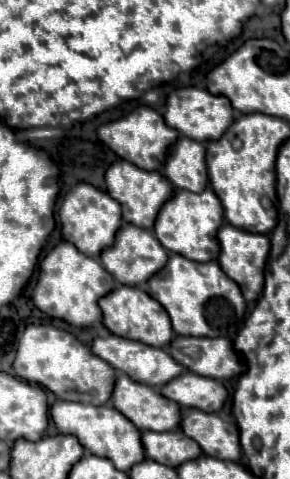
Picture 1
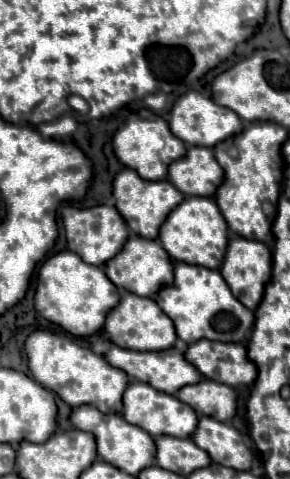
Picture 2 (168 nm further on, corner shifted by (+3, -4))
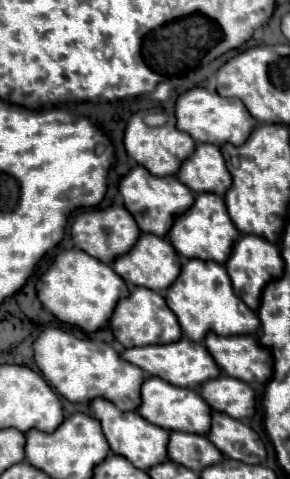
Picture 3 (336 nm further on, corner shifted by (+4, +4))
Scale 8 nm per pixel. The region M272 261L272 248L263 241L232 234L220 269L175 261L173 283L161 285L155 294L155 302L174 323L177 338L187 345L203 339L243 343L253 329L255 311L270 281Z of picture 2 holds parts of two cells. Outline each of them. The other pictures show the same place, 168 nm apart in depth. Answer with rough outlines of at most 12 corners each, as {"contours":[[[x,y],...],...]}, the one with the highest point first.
{"contours":[[[230,235],[219,272],[251,311],[272,275],[272,248]],[[175,261],[154,299],[187,345],[243,343],[255,311],[219,269]]]}

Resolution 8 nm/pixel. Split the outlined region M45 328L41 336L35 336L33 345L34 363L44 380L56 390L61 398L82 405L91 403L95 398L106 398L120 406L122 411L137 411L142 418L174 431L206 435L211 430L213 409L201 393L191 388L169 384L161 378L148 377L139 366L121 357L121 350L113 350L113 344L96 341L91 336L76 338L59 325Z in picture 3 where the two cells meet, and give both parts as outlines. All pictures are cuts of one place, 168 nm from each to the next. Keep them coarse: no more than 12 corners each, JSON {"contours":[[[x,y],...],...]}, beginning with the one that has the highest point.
{"contours":[[[59,325],[35,336],[37,371],[61,398],[141,407],[144,370],[113,344]],[[147,376],[140,416],[206,435],[214,411],[196,390]]]}

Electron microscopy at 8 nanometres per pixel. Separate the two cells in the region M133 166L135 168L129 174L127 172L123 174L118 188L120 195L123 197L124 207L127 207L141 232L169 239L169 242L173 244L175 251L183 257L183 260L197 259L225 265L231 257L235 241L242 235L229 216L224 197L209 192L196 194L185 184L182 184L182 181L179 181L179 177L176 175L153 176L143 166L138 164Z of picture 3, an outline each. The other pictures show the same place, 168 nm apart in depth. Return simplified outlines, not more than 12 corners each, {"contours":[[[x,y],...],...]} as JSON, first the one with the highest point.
{"contours":[[[138,164],[118,186],[142,233],[168,237],[195,202],[176,175]],[[196,194],[167,239],[183,260],[225,265],[241,232],[224,197]]]}

